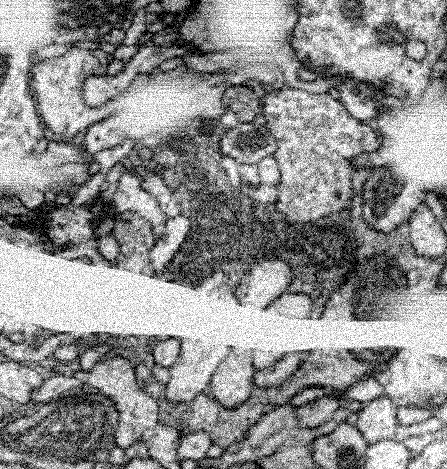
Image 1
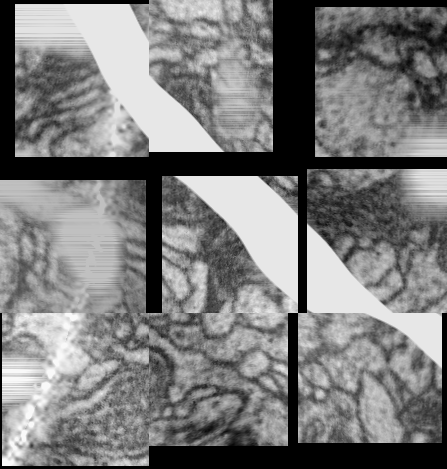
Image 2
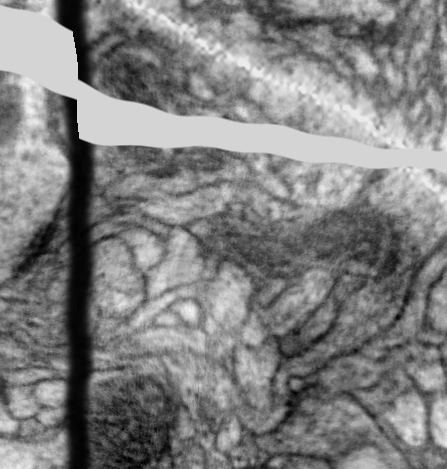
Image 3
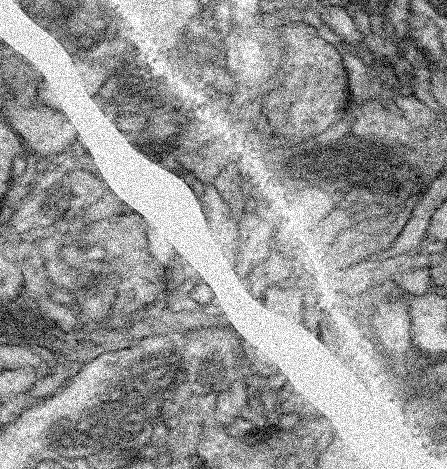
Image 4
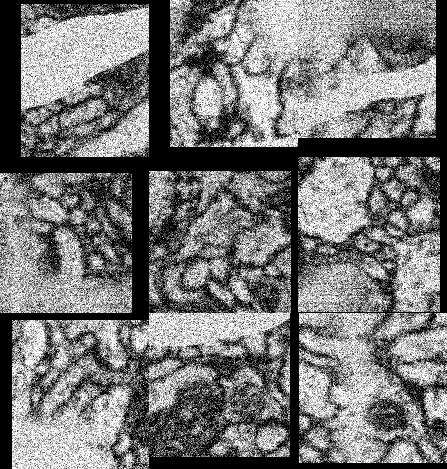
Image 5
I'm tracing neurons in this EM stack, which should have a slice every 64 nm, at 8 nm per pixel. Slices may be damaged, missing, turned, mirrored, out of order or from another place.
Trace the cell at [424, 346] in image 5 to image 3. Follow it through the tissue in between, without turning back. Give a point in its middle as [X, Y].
[347, 372]

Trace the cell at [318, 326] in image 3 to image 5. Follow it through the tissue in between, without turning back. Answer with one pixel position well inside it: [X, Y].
[363, 61]

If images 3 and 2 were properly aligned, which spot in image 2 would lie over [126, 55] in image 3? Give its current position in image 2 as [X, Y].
[161, 54]

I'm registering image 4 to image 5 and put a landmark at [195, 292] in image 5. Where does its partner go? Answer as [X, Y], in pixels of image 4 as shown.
[10, 282]

